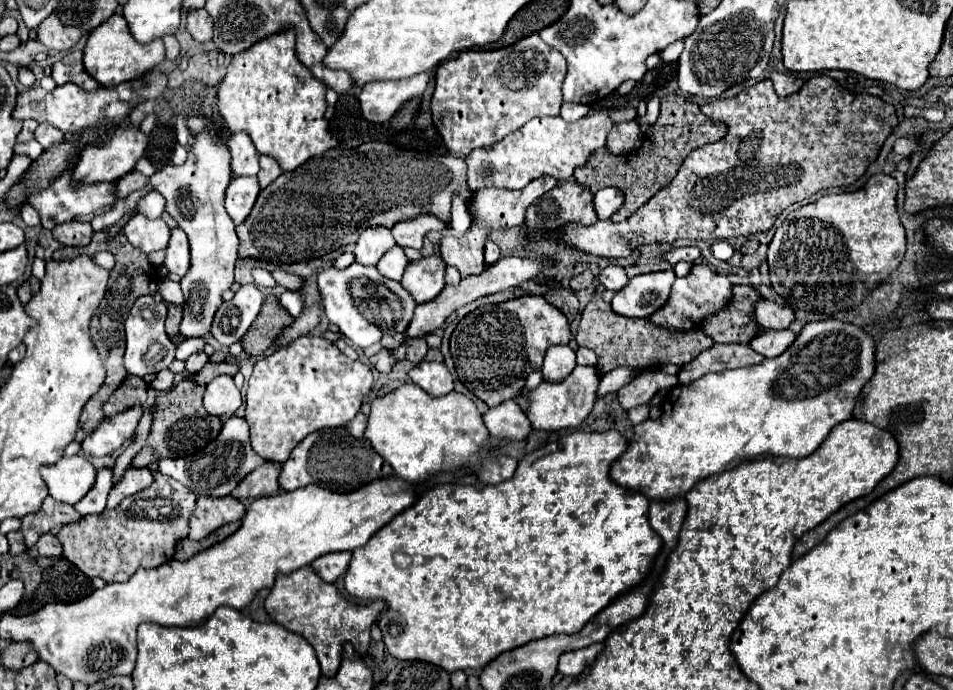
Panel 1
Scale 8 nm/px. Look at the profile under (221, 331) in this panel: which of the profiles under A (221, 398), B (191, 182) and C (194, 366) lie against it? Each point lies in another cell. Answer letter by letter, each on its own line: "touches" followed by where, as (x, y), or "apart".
A: apart
B: touches (214, 316)
C: apart

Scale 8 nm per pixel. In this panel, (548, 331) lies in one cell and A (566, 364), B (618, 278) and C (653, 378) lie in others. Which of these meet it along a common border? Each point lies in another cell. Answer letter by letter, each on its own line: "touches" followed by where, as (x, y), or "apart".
A: touches (548, 349)
B: apart
C: apart

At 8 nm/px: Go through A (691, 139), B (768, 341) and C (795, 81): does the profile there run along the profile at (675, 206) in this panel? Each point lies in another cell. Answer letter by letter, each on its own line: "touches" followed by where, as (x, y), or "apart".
A: touches (681, 164)
B: apart
C: touches (785, 96)

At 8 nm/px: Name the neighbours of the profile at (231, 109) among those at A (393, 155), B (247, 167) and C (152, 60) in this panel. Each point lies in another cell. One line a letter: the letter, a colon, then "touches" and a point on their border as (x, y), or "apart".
A: touches (309, 158)
B: touches (250, 138)
C: apart

